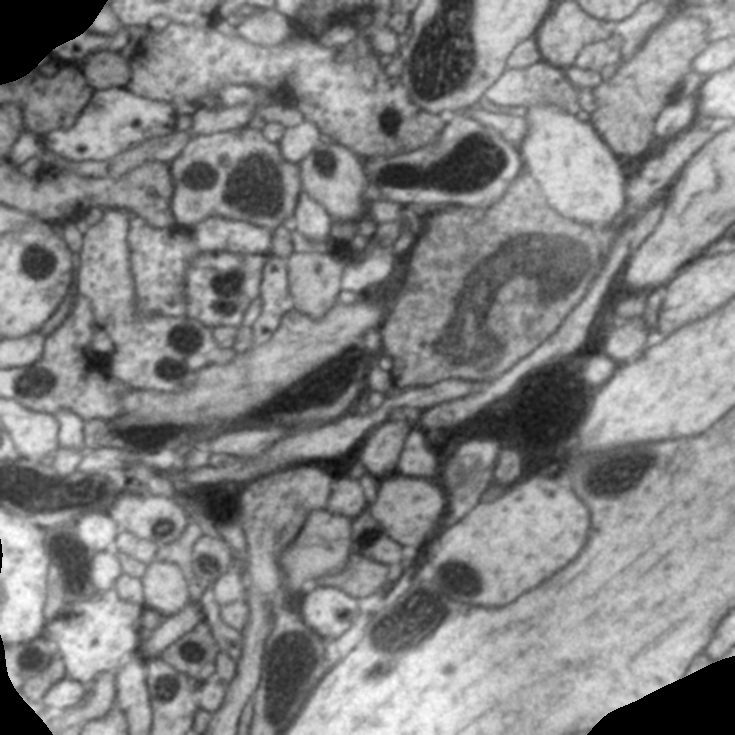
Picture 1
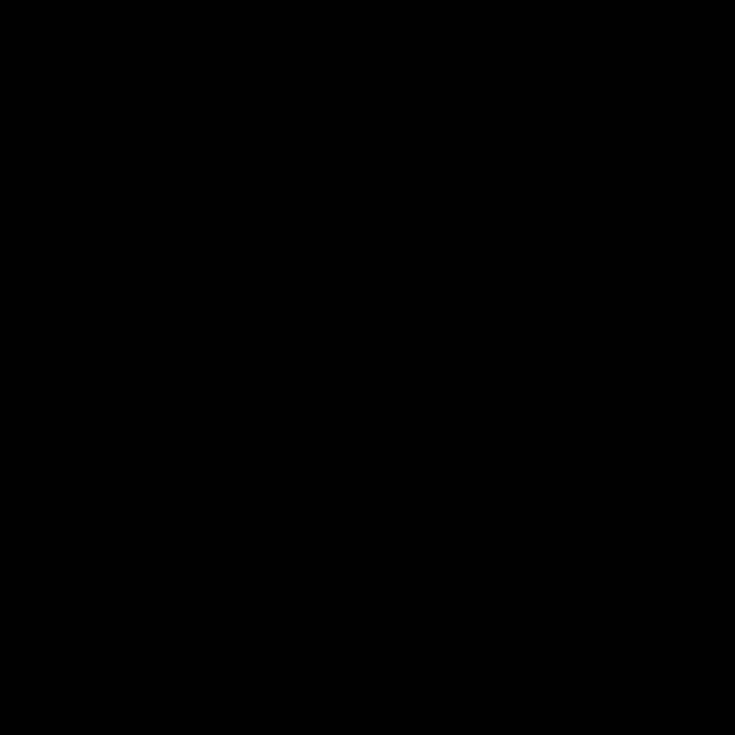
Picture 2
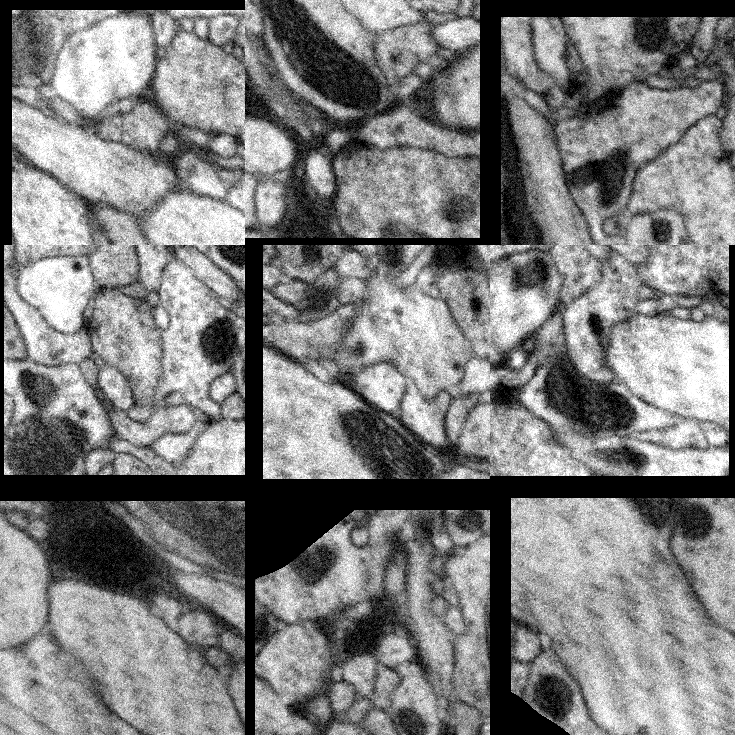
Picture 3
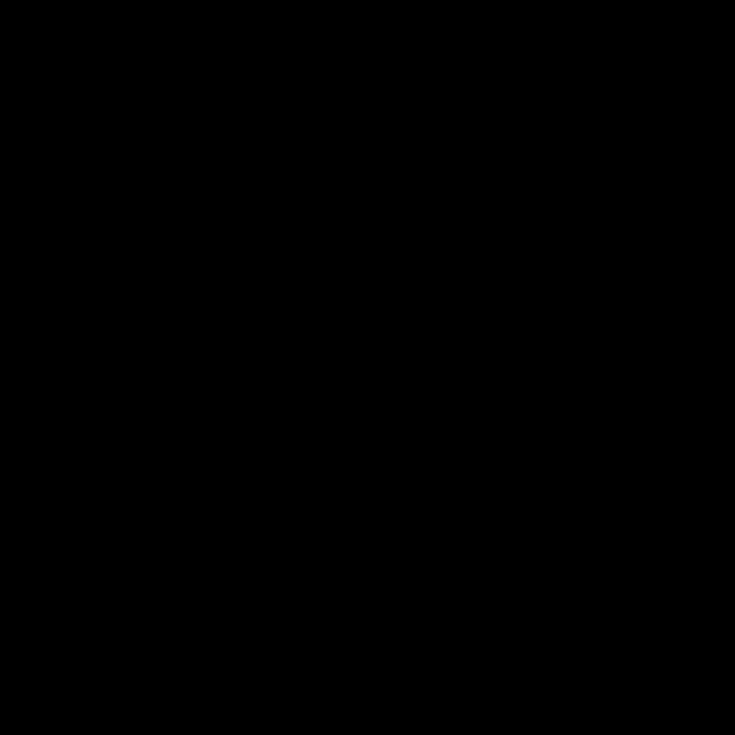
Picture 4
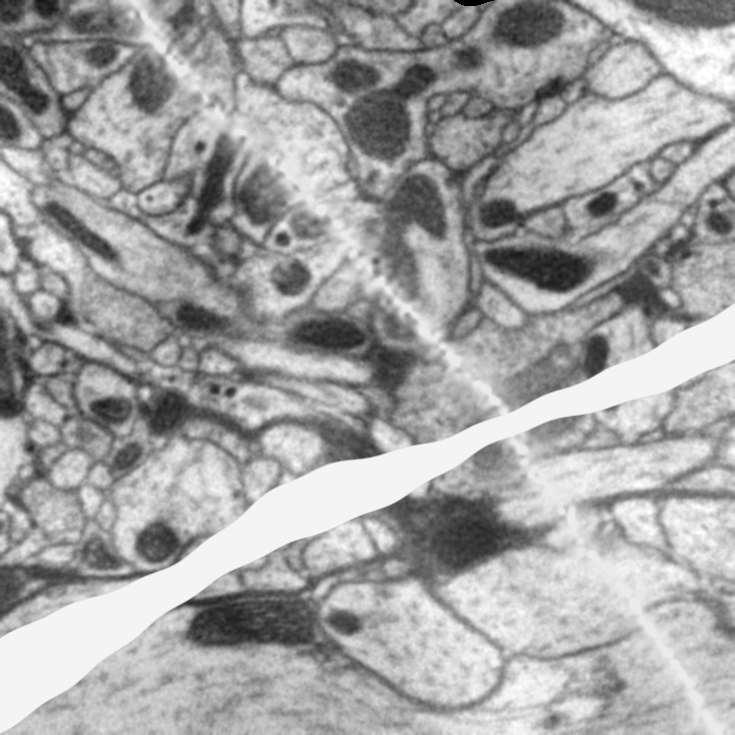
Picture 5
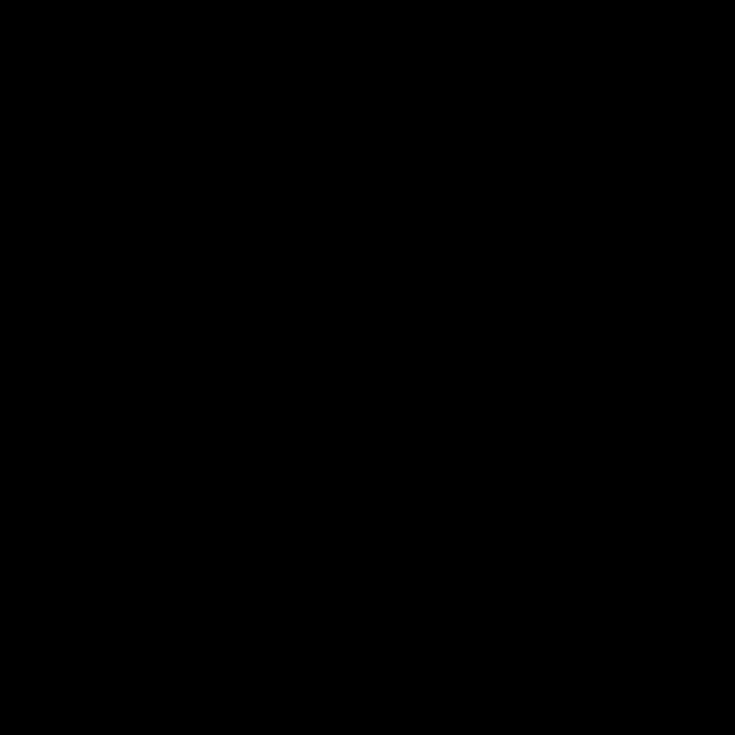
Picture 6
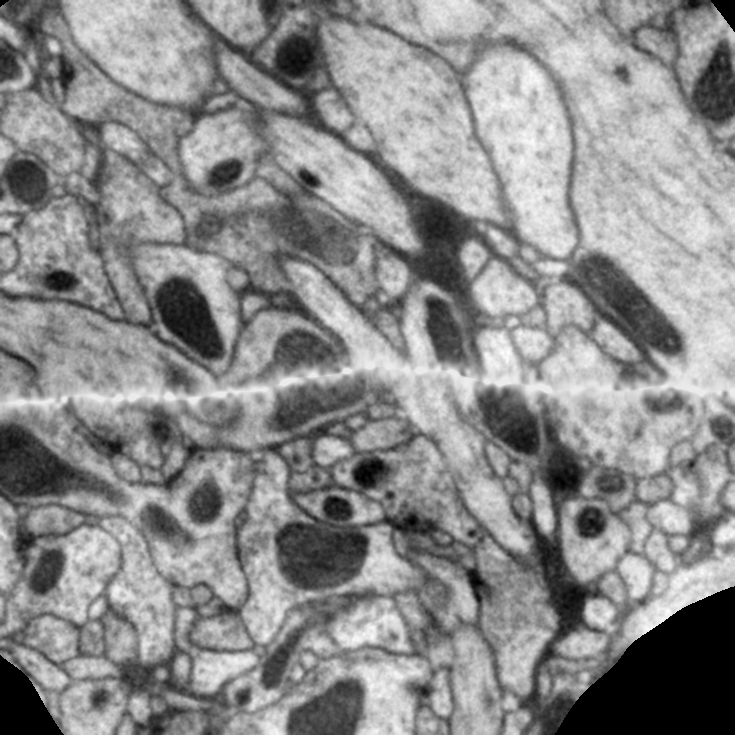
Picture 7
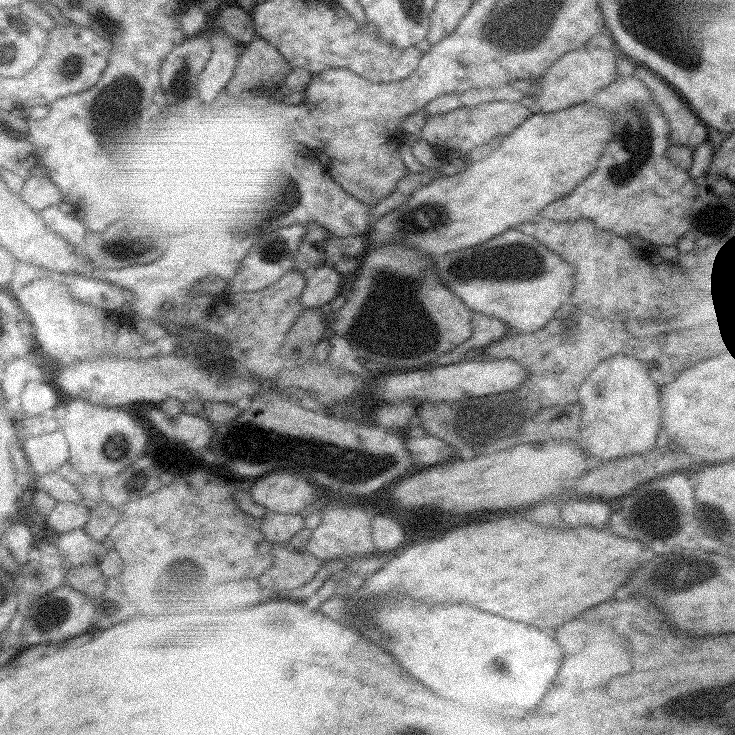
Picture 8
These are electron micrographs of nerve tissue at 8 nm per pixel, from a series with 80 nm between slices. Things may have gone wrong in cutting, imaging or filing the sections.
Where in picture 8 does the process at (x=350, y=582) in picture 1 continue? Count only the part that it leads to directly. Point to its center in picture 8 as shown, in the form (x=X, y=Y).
(x=291, y=570)

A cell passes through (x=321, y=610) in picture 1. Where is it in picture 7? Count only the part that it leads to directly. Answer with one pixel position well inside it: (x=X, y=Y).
(x=609, y=335)

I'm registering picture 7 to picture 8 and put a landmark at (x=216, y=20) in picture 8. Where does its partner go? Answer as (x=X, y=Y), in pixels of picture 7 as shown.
(x=192, y=698)

